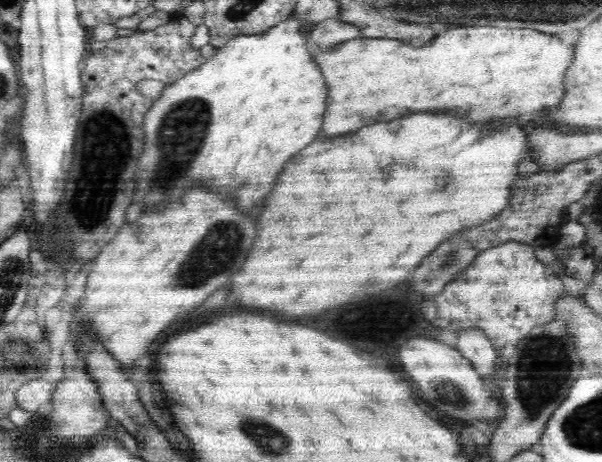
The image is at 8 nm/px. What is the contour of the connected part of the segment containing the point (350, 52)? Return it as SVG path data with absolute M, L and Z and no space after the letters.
M462 25L457 27L457 29L448 29L446 32L437 35L435 39L431 39L429 43L421 45L421 47L409 45L398 39L359 37L341 42L334 48L322 50L322 53L314 56L314 61L320 67L328 90L324 120L320 129L322 137L354 132L361 126L391 121L392 119L405 117L417 112L456 113L456 115L460 115L462 119L466 119L470 123L481 123L481 121L490 121L501 117L514 118L517 116L542 115L544 112L547 112L547 109L557 107L566 92L564 75L574 58L573 47L567 47L565 43L561 43L561 39L549 37L545 33L537 33L533 29L510 29L509 31L507 29L497 29L497 27L467 27Z

